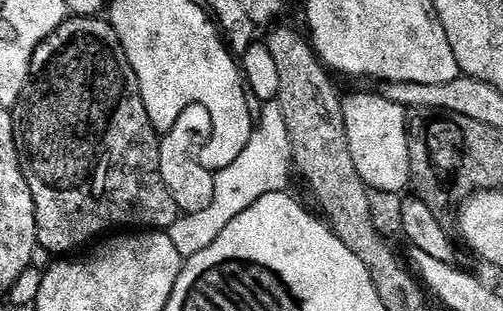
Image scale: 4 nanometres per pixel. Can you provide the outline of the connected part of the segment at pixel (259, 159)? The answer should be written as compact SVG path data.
M278 97L262 104L258 125L247 146L229 165L214 174L216 181L215 201L207 209L192 211L180 216L168 228L167 234L175 241L182 255L190 256L202 252L218 239L231 221L250 208L267 193L285 191L291 181L291 169L295 167L293 139L290 137L290 121L284 99Z

